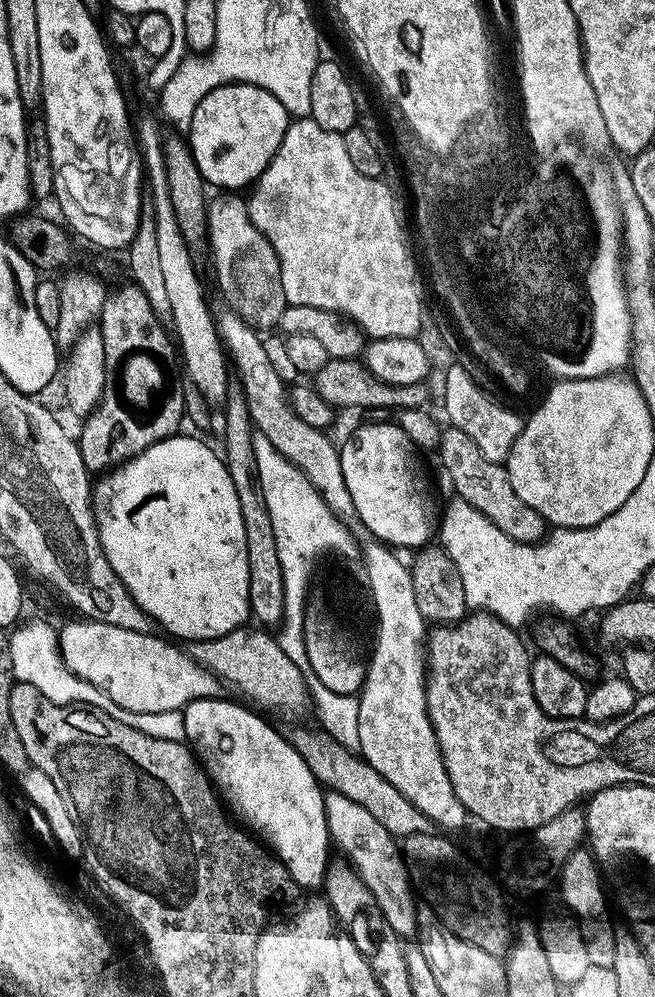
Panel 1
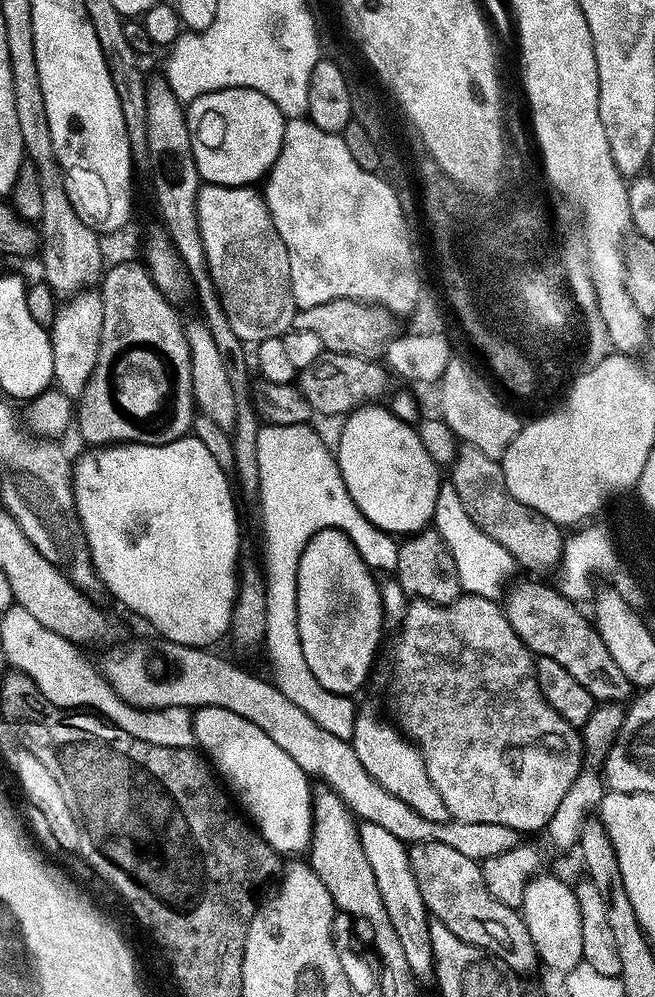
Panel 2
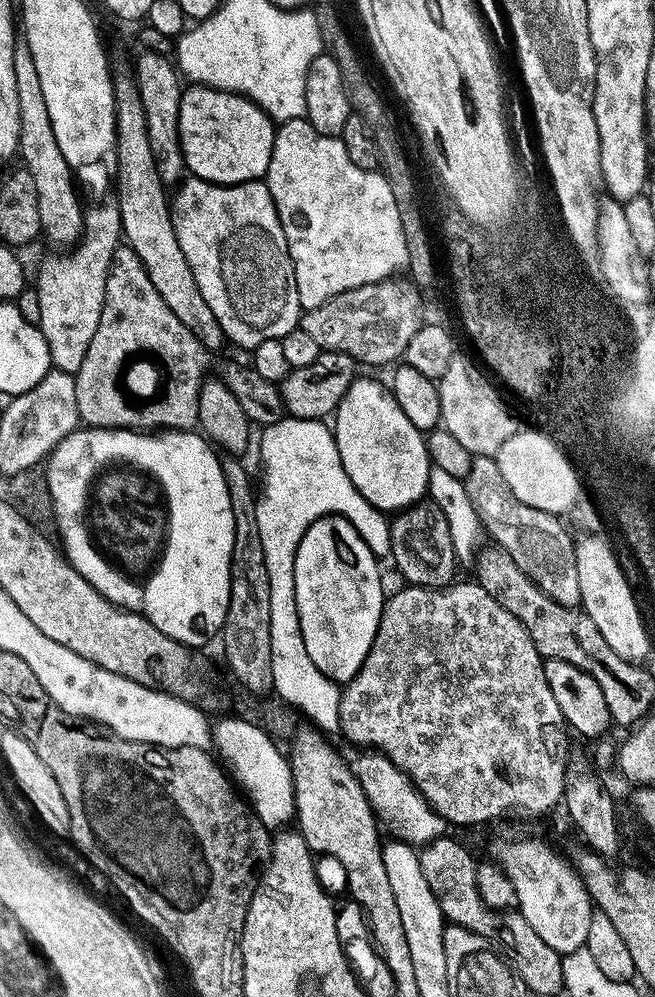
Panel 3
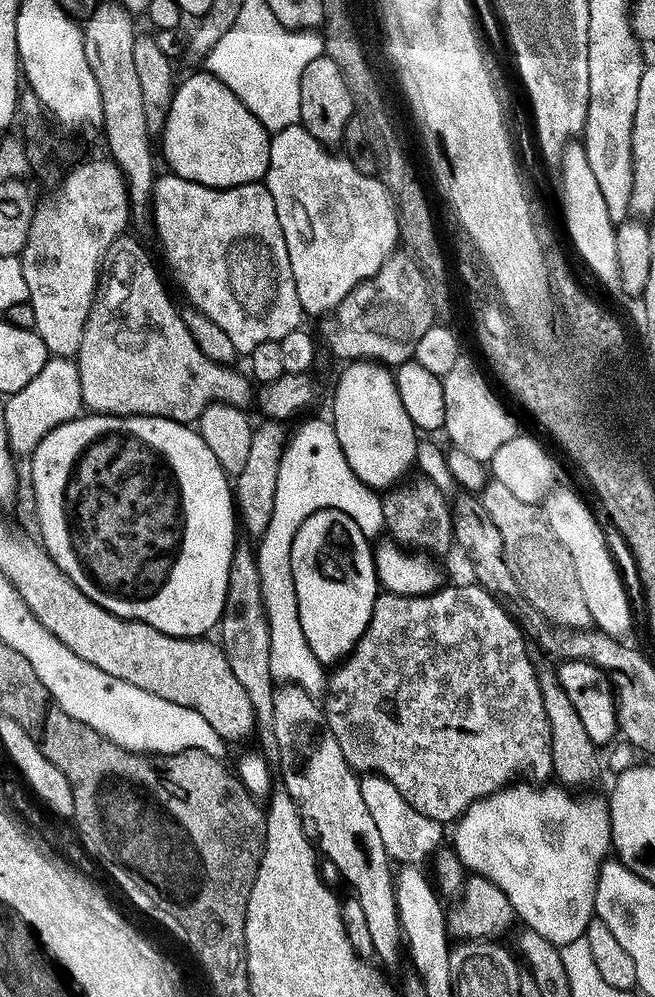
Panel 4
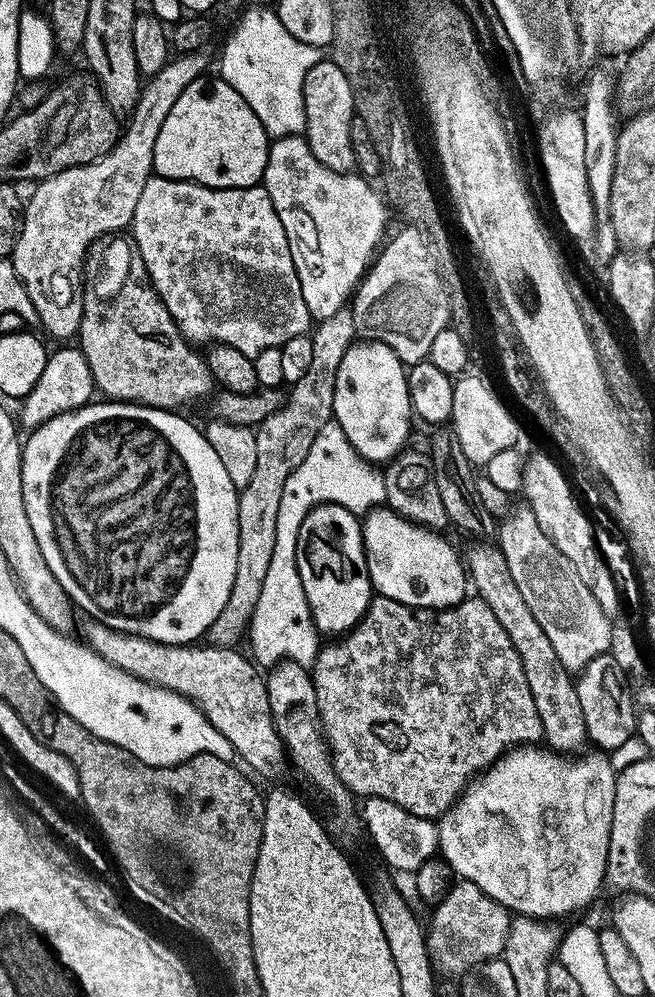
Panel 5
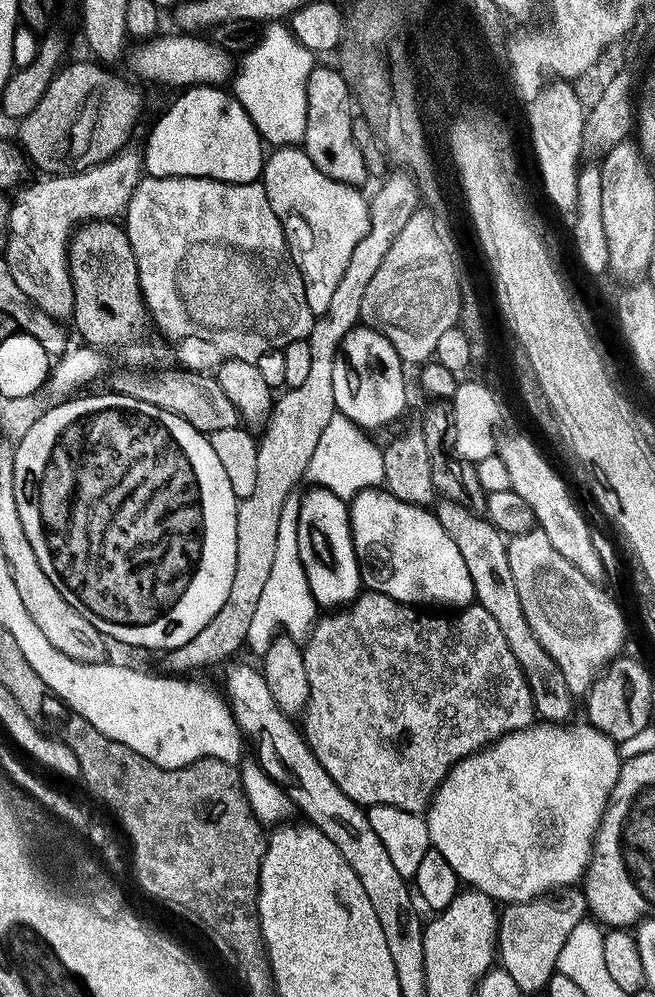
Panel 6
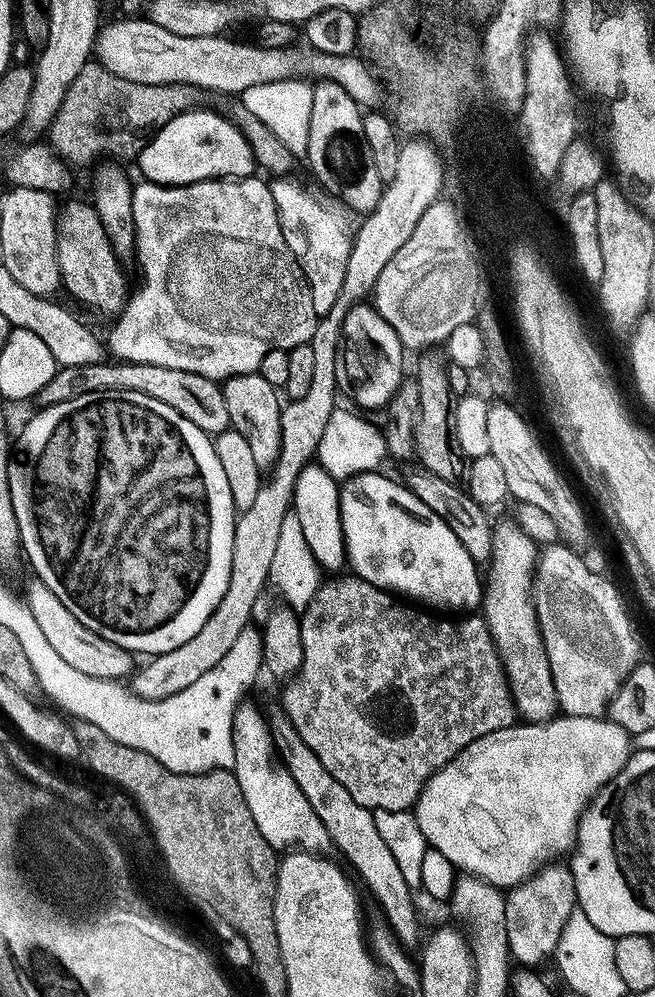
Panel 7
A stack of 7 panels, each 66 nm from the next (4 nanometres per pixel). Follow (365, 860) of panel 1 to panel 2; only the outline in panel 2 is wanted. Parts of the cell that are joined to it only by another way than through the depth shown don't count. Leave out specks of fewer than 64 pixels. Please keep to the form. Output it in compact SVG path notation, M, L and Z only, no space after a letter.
M364 822L359 825L359 829L362 850L366 850L366 858L370 858L370 868L374 870L386 912L390 914L390 922L394 922L394 931L402 941L402 950L406 950L406 962L410 962L413 976L431 977L434 965L428 925L430 913L423 902L414 870L411 868L409 849L404 842L378 825Z

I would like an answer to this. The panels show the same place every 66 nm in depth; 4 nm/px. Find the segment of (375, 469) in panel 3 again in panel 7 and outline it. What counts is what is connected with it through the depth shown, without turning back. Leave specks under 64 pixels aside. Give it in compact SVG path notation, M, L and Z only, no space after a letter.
M368 302L356 304L350 314L346 314L346 322L342 322L336 363L336 387L343 395L345 392L353 400L351 403L357 409L383 409L398 390L400 381L405 379L404 356L406 349L403 342L378 310Z

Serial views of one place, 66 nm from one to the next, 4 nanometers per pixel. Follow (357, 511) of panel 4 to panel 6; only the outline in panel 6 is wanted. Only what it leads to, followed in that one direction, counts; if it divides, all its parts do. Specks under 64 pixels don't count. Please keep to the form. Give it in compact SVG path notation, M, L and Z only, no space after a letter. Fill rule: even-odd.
M339 414L330 418L326 430L322 430L322 438L318 438L318 447L310 458L307 483L318 488L328 488L343 498L357 496L365 488L381 487L384 483L384 453L381 445L376 445L368 436L371 435L354 422L350 422L350 418ZM296 498L282 506L282 522L278 522L278 551L274 553L270 578L266 581L262 599L258 601L254 618L250 621L247 651L263 654L280 633L292 636L296 641L303 641L318 619L320 607L310 590L298 550L299 508L300 500Z

